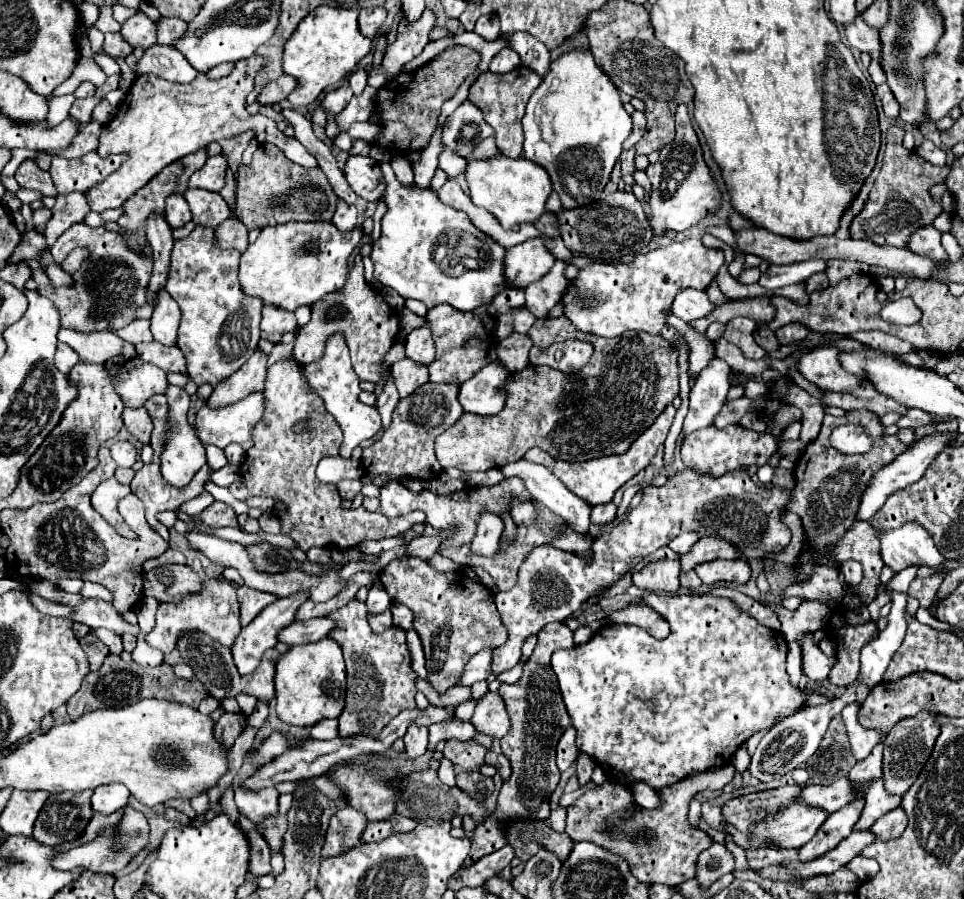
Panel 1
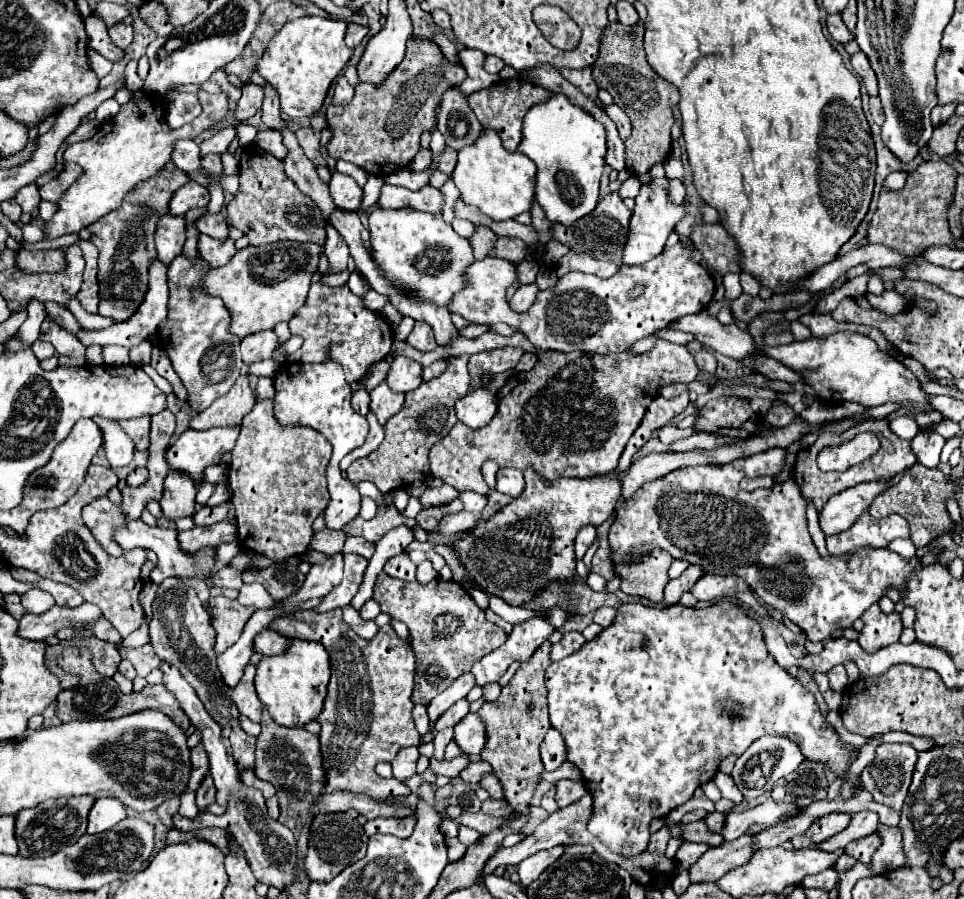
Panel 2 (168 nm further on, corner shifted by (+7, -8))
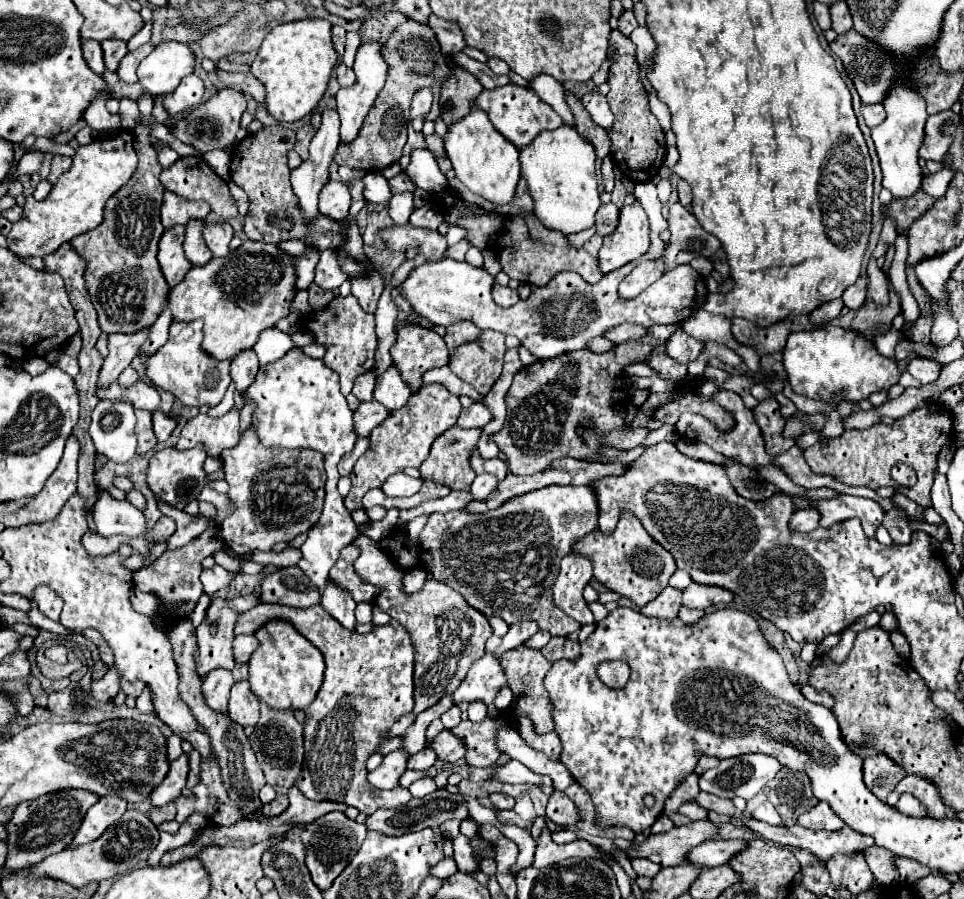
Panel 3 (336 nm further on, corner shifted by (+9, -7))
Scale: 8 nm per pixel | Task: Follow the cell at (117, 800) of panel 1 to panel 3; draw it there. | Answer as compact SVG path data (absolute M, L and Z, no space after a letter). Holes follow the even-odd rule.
M121 796L99 798L99 802L89 808L73 844L87 844L97 840L111 824L115 824L121 818L125 808L127 808L127 802L121 800Z

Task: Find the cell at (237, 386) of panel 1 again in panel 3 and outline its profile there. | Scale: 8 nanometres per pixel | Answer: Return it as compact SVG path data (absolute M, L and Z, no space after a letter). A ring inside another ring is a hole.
M231 408L227 414L219 416L219 418L211 418L209 414L197 414L195 418L191 418L185 428L181 430L181 438L177 442L177 448L185 450L185 448L193 448L199 442L203 442L209 448L209 456L219 456L221 450L231 448L239 442L239 410Z

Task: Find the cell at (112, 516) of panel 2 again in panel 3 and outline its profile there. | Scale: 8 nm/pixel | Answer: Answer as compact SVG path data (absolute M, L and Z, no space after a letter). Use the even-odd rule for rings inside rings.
M87 530L83 536L83 546L93 556L109 556L113 550L117 550L125 542L127 542L125 538L105 538L97 530Z

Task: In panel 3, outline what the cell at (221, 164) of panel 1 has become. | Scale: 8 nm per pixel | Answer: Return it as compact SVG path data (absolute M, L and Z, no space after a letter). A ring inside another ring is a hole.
M165 192L161 206L161 220L165 228L173 228L175 224L187 224L191 218L205 220L209 214L209 204L205 200L187 200L175 192Z

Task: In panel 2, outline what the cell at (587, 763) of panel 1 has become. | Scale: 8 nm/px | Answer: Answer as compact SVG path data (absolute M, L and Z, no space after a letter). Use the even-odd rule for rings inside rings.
M557 781L555 787L557 787L555 801L557 801L559 809L571 805L573 801L577 801L579 797L583 797L587 793L587 789L581 781Z

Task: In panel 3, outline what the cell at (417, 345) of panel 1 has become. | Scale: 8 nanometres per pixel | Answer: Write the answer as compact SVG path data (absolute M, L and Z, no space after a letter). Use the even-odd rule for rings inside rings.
M391 364L381 376L377 376L377 386L375 386L375 398L385 404L391 412L399 410L411 396L409 384L401 378L401 372L397 370L395 364Z

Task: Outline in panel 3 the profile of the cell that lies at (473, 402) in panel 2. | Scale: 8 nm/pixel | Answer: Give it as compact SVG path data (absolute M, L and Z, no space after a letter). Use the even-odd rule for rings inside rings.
M473 402L469 408L461 410L457 424L461 428L483 428L491 420L489 410L481 402Z

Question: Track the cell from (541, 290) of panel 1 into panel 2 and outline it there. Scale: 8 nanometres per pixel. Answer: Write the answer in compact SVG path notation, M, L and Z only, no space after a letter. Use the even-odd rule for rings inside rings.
M531 283L531 285L521 285L521 287L515 291L515 295L509 299L509 307L511 307L513 311L527 311L527 309L533 305L537 293L539 293L539 289L537 289L535 283Z

